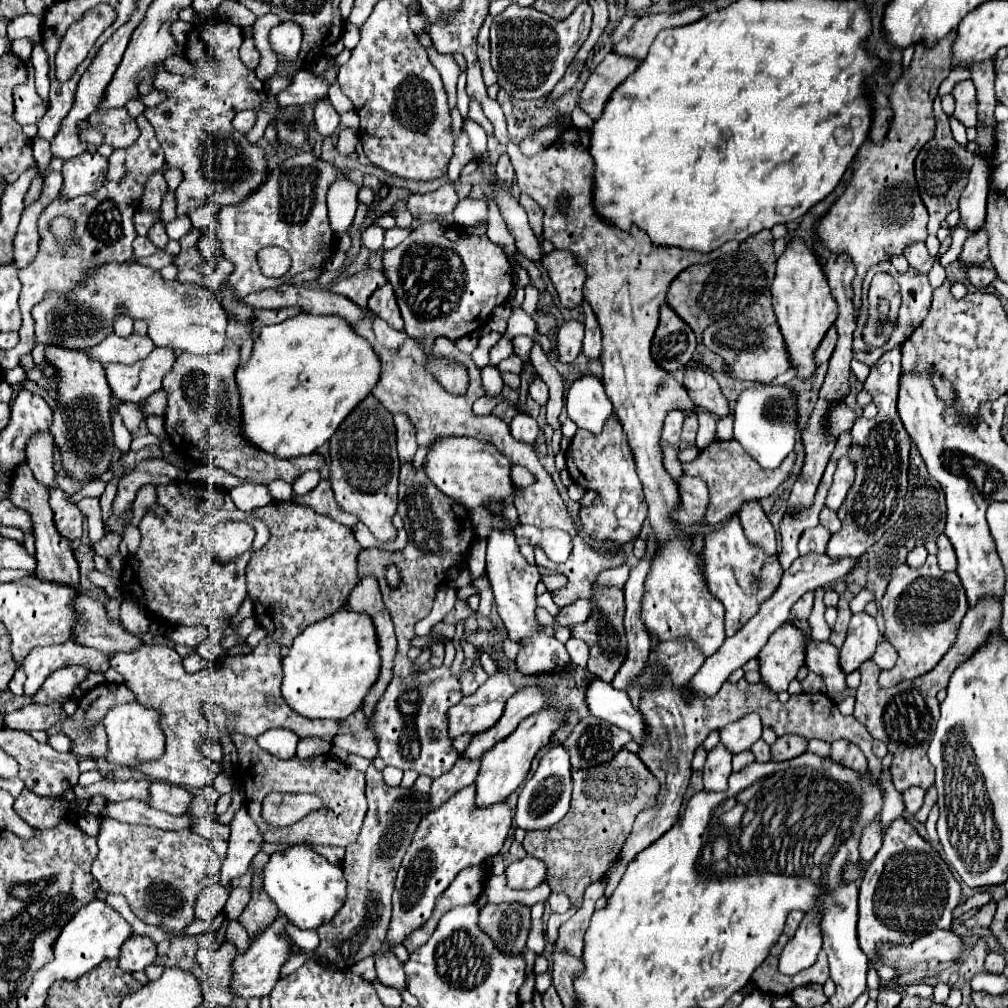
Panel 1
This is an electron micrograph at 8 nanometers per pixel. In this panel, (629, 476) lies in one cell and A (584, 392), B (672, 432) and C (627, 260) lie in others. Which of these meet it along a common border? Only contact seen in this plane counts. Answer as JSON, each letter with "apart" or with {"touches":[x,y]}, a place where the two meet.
{"A":{"touches":[602,430]},"B":"apart","C":{"touches":[634,463]}}

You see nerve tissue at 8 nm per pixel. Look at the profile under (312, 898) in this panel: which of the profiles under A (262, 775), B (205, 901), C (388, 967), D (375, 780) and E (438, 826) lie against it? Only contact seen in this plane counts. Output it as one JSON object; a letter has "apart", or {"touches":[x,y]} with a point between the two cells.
{"A":{"touches":[302,843]},"B":"apart","C":"apart","D":{"touches":[342,904]},"E":"apart"}

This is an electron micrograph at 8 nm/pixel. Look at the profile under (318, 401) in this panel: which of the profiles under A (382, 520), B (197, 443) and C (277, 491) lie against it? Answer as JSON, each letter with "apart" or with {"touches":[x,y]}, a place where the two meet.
{"A":{"touches":[347,417]},"B":{"touches":[248,437]},"C":"apart"}

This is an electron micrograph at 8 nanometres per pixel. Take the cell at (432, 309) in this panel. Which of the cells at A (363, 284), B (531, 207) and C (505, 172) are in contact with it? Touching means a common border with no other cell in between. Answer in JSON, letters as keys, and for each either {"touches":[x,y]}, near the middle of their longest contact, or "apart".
{"A":{"touches":[386,275]},"B":"apart","C":"apart"}

